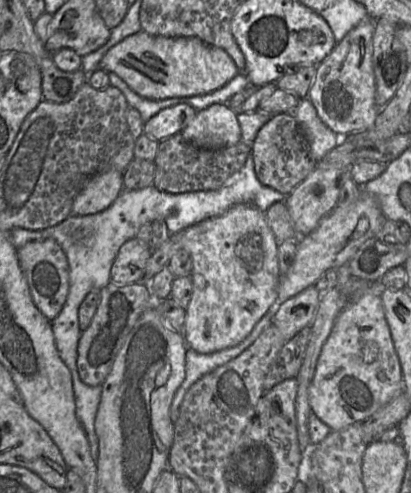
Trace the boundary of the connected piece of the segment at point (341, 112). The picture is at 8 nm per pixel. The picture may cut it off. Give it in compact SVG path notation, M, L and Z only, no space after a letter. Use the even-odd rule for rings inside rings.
M367 18L360 24L358 24L355 28L353 28L351 31L347 33L347 35L340 41L338 42L331 53L318 65L315 79L309 89L309 92L307 96L303 99L310 100L310 102L313 104L315 107L317 114L319 118L335 133L337 134L349 134L352 132L365 132L370 130L376 121L376 118L380 112L380 108L377 106L376 101L375 101L375 95L376 95L376 83L375 83L375 75L374 75L374 70L373 70L373 35L375 32L375 21L372 20L371 18Z

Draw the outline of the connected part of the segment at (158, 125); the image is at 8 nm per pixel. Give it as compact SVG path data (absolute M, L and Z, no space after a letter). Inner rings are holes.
M177 104L165 108L144 124L144 133L161 142L187 127L195 118L197 110L189 104Z

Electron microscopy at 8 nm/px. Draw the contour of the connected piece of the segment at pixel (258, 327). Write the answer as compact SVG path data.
M280 301L275 302L271 309L255 325L251 333L241 343L233 347L209 354L201 354L190 348L187 349L185 356L185 379L176 391L170 405L170 417L173 424L178 419L180 406L190 387L207 373L228 363L249 348L262 331L272 324L272 319L281 303Z

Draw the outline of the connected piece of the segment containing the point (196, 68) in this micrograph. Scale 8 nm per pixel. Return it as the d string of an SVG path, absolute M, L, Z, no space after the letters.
M143 30L110 48L99 68L116 73L140 96L156 100L207 94L239 73L233 59L222 48L197 37L154 36Z

